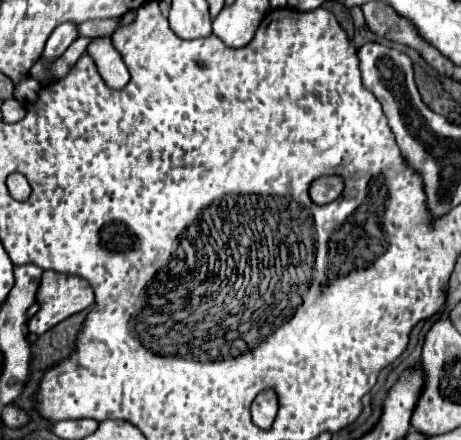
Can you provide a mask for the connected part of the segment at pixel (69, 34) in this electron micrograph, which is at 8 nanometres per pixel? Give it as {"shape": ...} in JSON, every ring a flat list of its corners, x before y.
{"shape":[[61,24,59,28,55,28,45,44,42,53,43,60,47,63,57,60,75,38,77,38,77,26,75,24]]}

